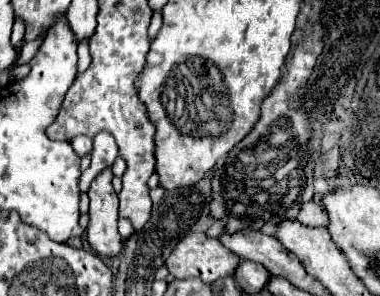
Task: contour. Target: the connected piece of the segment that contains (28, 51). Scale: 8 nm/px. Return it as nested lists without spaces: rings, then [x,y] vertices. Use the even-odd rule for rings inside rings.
[[[31,41],[31,45],[23,45],[21,55],[19,55],[19,59],[17,59],[17,64],[23,65],[23,63],[29,63],[31,57],[37,53],[37,49],[39,49],[39,41]]]

